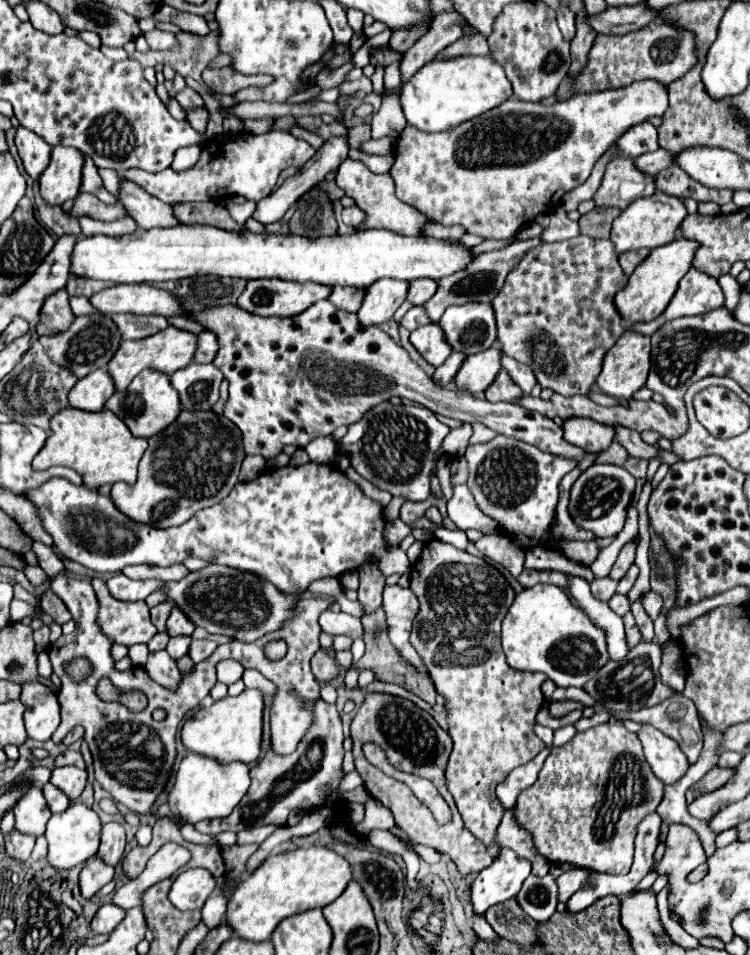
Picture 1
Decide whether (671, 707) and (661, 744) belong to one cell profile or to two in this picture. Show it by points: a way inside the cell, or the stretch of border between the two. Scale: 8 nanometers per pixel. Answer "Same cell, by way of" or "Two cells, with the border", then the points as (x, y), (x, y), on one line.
Two cells, with the border (642, 724), (654, 726), (654, 728), (658, 728), (658, 730), (661, 730), (672, 740), (675, 740), (691, 765)

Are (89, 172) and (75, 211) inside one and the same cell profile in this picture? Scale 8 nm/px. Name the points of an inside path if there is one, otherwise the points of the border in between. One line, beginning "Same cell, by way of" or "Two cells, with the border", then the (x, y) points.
Two cells, with the border (79, 191), (84, 191), (90, 193), (91, 195), (97, 196), (104, 204), (107, 205), (114, 205), (115, 203), (117, 203)

